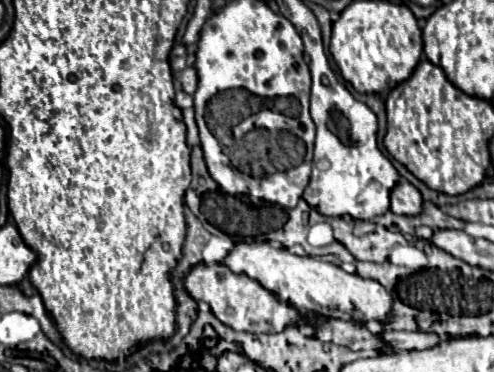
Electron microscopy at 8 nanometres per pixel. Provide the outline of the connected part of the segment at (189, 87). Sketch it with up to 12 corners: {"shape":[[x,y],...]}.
{"shape":[[194,67],[174,73],[184,91],[192,95],[198,87],[198,73]]}

